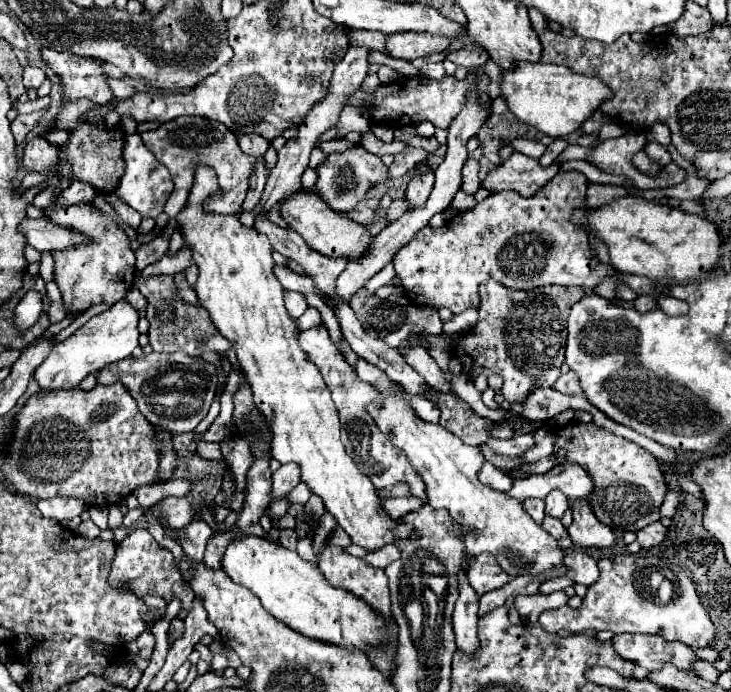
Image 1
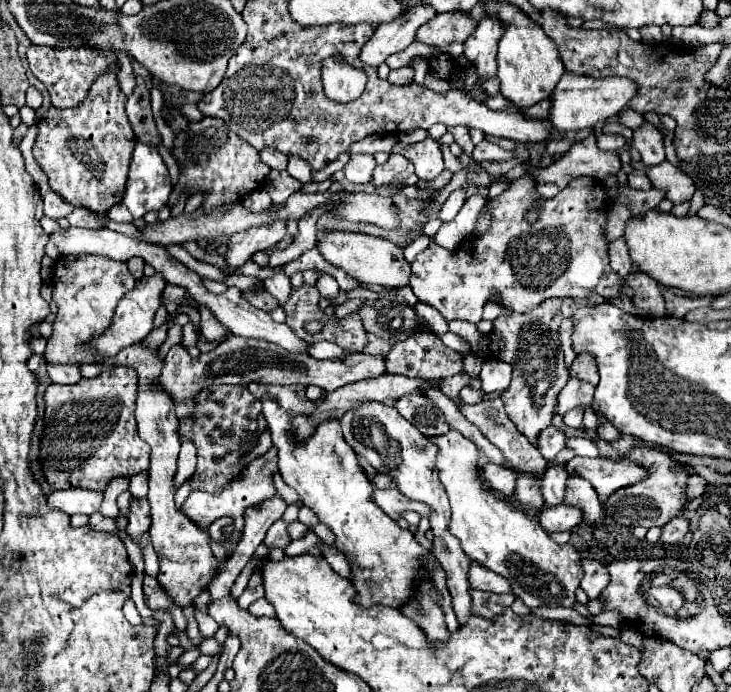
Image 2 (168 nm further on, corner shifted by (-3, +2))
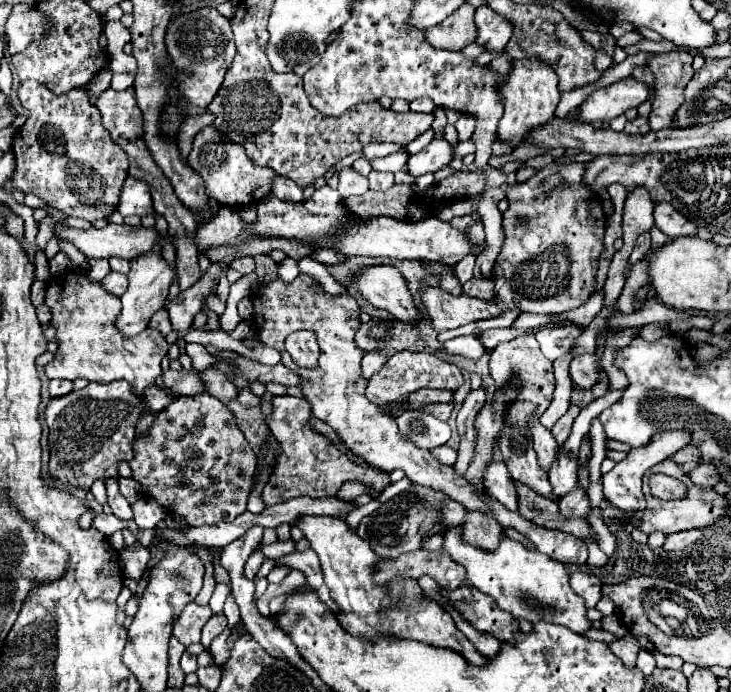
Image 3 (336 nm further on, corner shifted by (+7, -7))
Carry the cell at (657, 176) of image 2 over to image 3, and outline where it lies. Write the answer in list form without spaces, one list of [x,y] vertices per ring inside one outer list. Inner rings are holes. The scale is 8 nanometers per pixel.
[[[670,202],[654,204],[654,222],[670,238],[696,234],[696,226],[684,214],[680,214]]]

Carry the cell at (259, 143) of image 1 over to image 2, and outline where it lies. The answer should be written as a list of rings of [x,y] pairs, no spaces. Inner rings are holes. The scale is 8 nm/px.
[[[262,149],[260,155],[262,155],[262,161],[264,161],[268,167],[272,167],[272,169],[284,171],[286,165],[288,165],[288,157],[282,155],[282,153],[278,153],[276,149]]]

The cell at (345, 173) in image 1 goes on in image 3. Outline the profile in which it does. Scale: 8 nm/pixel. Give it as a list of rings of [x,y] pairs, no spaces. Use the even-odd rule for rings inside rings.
[[[342,168],[340,170],[340,184],[338,184],[338,192],[342,198],[354,196],[354,194],[364,194],[368,190],[368,180],[356,172],[354,168]]]

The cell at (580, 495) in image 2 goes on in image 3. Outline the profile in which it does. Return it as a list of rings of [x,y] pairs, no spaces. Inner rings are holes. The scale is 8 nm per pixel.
[[[558,454],[548,476],[550,476],[550,484],[554,488],[554,496],[564,498],[566,494],[570,494],[572,490],[576,490],[580,486],[578,460],[568,458],[564,454]]]

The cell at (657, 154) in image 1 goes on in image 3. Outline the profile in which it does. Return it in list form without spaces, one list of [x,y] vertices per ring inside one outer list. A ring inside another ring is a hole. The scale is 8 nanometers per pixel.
[[[636,118],[636,120],[628,122],[626,128],[624,128],[624,132],[628,132],[628,134],[646,134],[648,130],[650,128],[648,128],[648,120],[646,118]]]

